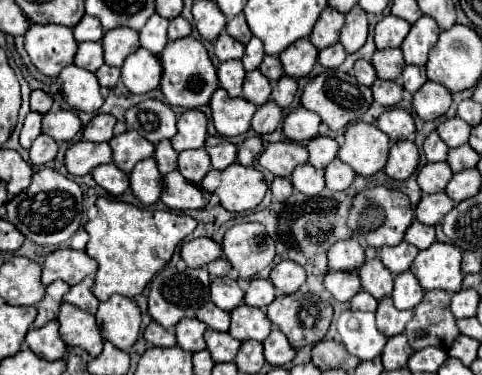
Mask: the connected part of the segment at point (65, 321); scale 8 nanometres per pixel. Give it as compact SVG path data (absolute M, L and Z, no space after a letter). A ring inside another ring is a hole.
M63 302L61 304L61 312L59 312L59 334L63 338L63 342L67 346L79 346L83 350L87 350L93 358L101 354L103 350L103 338L101 332L95 324L95 316Z

